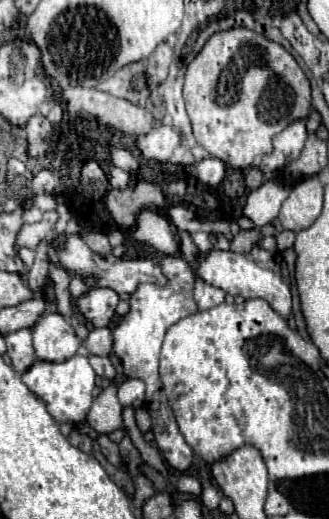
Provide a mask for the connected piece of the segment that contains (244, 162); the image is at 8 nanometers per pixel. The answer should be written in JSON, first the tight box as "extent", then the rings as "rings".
{"extent":[184,28,310,170],"rings":[[[232,28],[214,34],[202,52],[190,62],[184,82],[186,110],[192,120],[196,142],[214,158],[224,160],[228,166],[244,170],[254,164],[256,156],[272,152],[274,134],[282,132],[294,120],[310,116],[310,82],[304,72],[280,44],[264,38],[248,28]]]}

